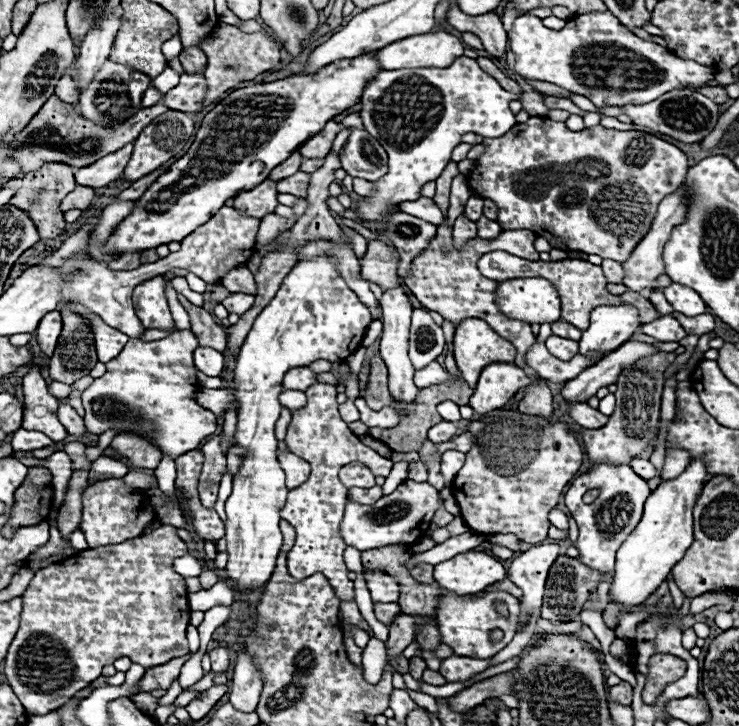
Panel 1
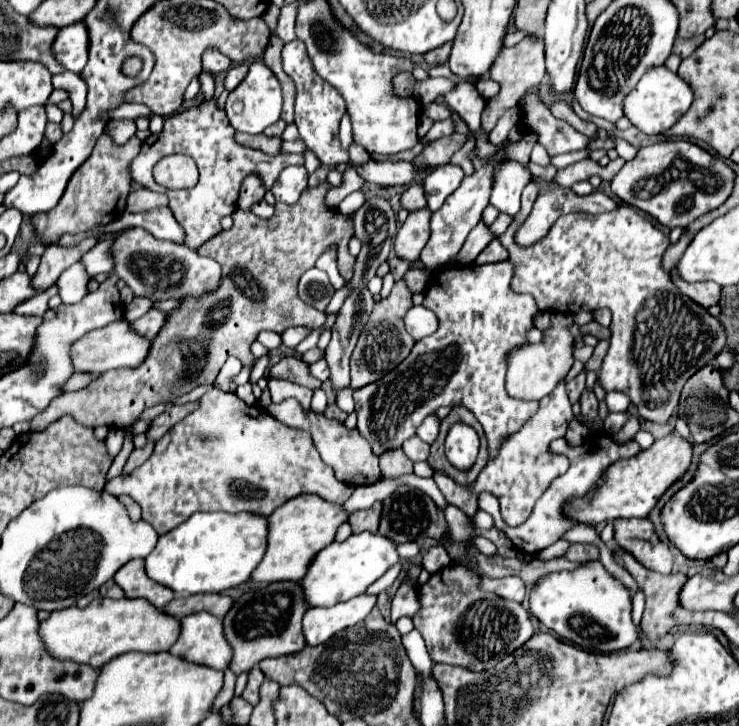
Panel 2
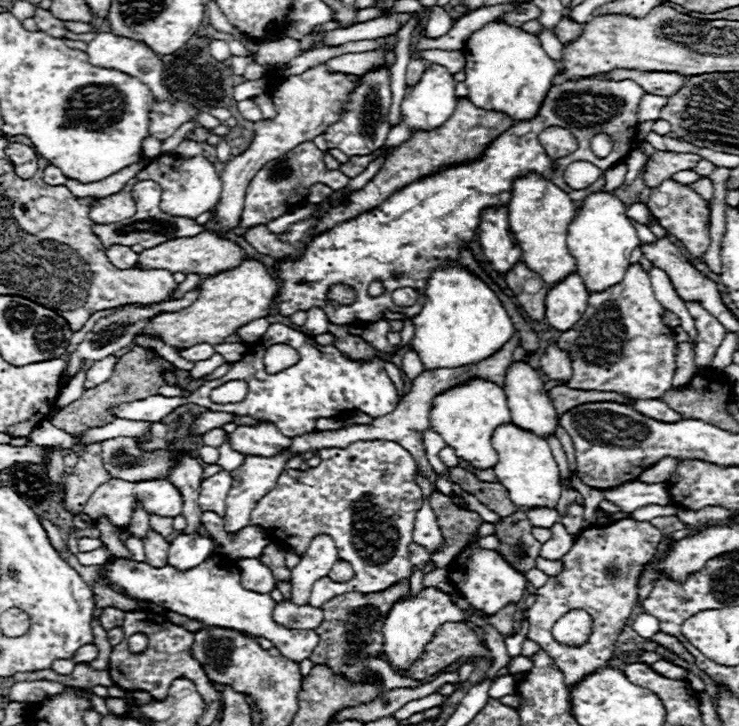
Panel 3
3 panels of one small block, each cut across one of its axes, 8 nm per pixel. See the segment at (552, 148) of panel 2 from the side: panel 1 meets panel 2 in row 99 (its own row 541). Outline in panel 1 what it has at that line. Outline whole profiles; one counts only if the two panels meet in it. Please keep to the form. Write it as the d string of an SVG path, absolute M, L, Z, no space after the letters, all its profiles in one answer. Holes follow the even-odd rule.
M494 410L468 424L476 436L476 448L466 454L466 462L452 484L454 496L462 496L460 508L466 526L478 534L516 534L520 540L538 544L548 536L548 512L558 504L564 486L582 466L582 448L564 422L524 416L514 410ZM488 462L504 462L504 470ZM468 496L490 496L490 504L462 504Z

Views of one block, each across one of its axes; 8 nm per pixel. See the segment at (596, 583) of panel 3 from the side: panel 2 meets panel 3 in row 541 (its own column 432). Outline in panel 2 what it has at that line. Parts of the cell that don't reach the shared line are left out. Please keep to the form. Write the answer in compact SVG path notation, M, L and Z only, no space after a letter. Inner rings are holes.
M446 566L418 588L422 608L414 616L414 628L422 634L432 662L482 672L496 666L534 634L530 614L522 604L476 590L478 580L480 576L474 572L460 566Z

